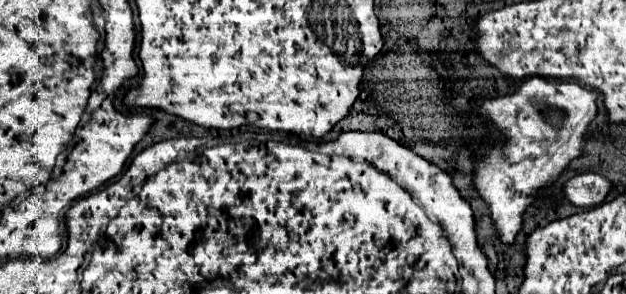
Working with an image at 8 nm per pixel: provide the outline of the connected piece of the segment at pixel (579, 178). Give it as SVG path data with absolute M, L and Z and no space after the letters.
M580 173L568 179L562 187L564 201L576 207L594 207L604 201L610 191L610 181L596 173Z

